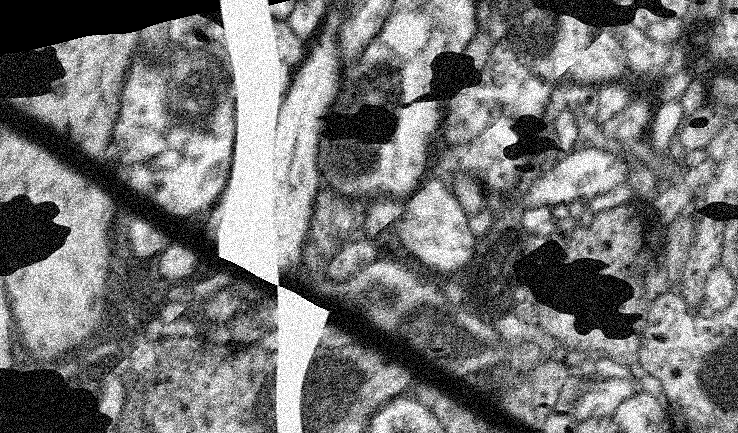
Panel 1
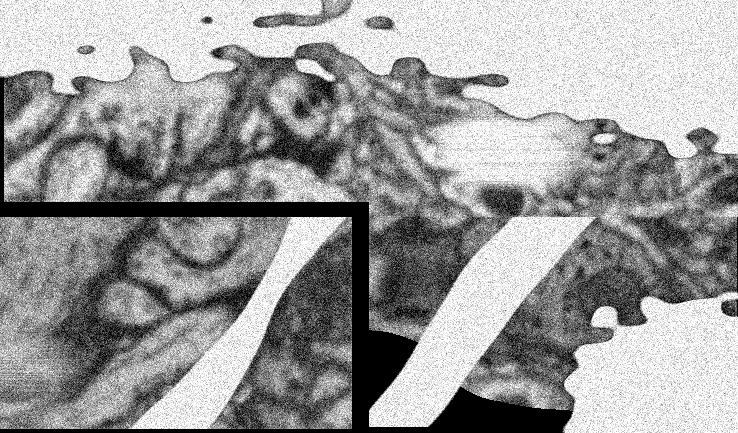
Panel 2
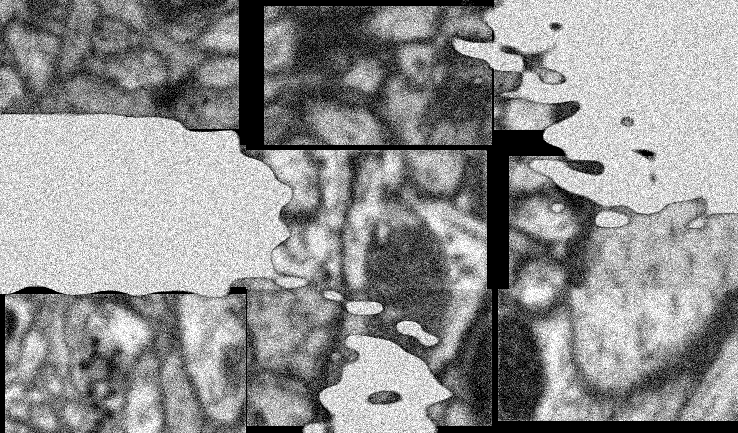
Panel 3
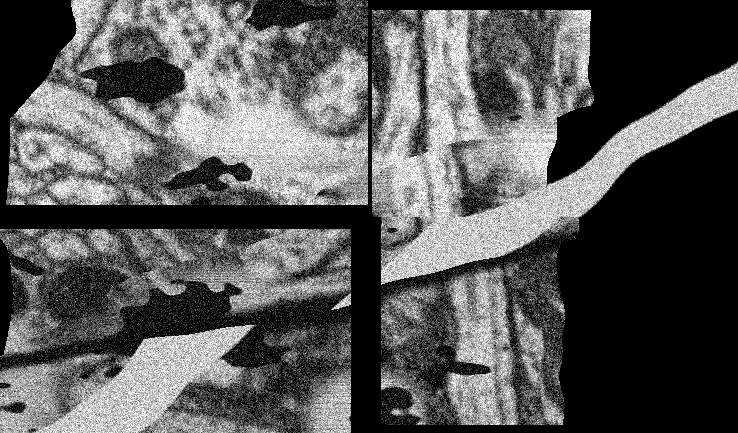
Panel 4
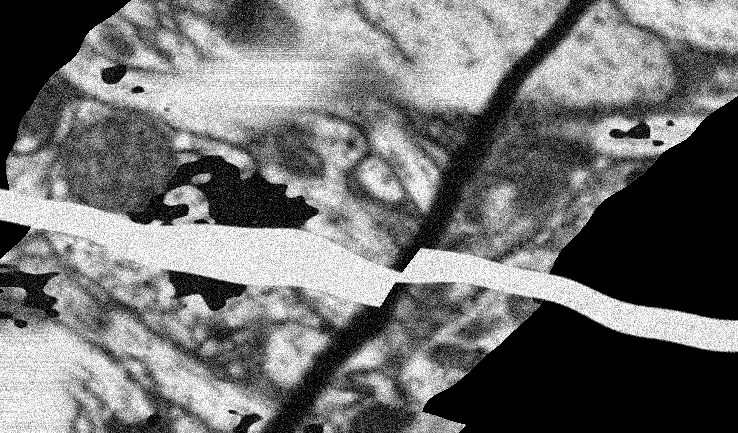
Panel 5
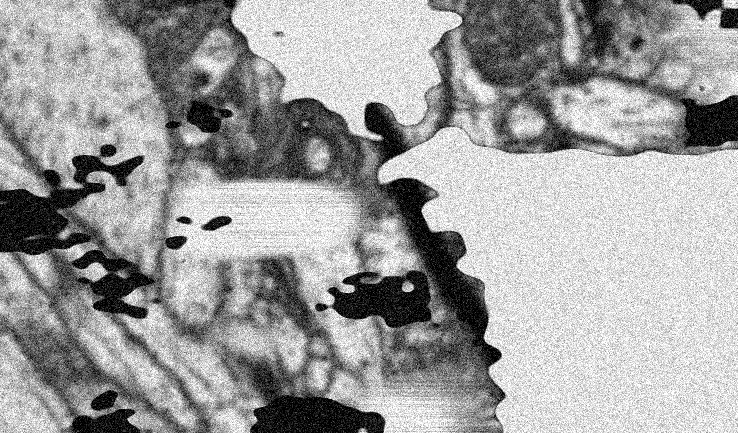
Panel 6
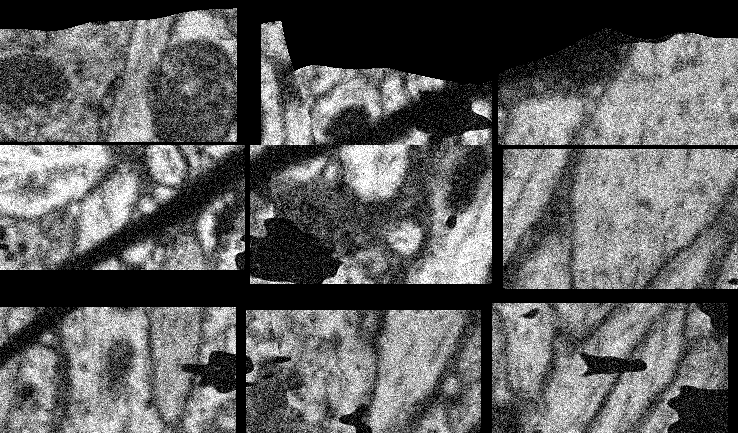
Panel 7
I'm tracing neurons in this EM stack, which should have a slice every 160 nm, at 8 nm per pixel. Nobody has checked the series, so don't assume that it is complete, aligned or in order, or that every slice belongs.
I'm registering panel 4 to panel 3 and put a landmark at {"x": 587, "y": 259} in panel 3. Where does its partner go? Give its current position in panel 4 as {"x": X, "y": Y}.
{"x": 204, "y": 426}

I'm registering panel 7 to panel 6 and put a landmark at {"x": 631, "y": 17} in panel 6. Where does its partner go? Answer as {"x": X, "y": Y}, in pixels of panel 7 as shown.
{"x": 77, "y": 82}

